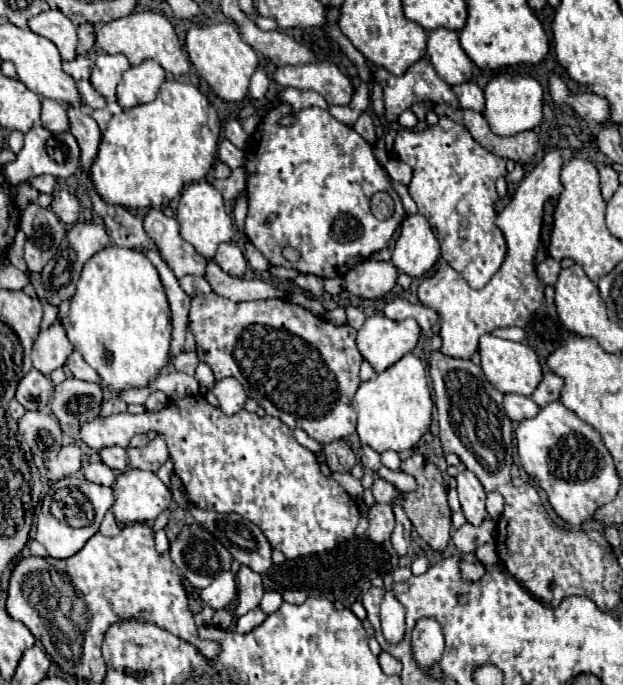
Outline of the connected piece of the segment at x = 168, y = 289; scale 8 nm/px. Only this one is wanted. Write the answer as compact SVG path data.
M145 251L145 255L151 259L151 263L155 265L155 269L159 271L159 277L163 281L167 299L169 299L169 307L171 307L171 323L173 323L173 339L171 339L171 363L169 363L169 371L173 369L173 359L183 353L183 345L185 345L185 331L187 331L187 321L189 321L189 303L191 297L183 293L183 289L179 287L177 277L173 275L173 271L167 267L167 263L157 255L157 251Z

